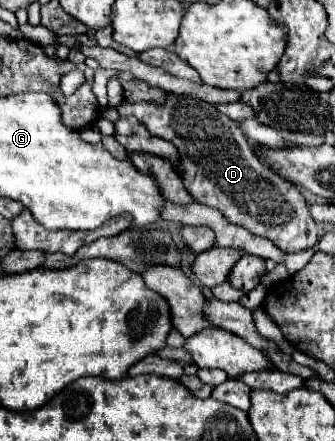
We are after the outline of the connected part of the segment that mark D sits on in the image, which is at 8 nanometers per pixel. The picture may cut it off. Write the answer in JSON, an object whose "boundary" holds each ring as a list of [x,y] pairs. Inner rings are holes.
{"boundary":[[[171,92],[163,104],[123,102],[117,112],[119,116],[135,116],[153,136],[171,142],[179,150],[179,176],[195,202],[217,208],[229,222],[247,228],[251,234],[269,238],[285,254],[317,244],[317,224],[309,214],[305,196],[295,184],[261,164],[241,128],[213,104]]]}

